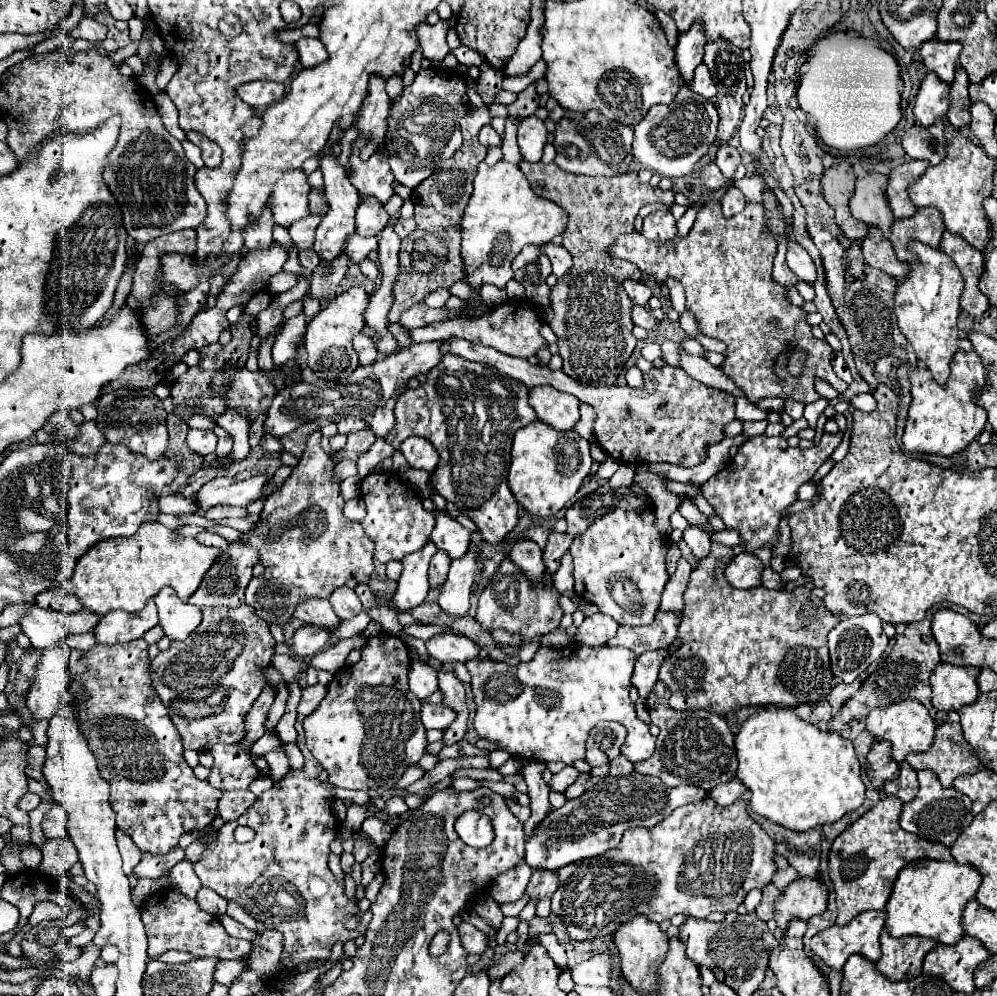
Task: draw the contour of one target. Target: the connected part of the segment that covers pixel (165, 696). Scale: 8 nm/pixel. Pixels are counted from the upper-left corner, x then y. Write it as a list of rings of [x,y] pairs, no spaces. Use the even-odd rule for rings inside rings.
[[[241,604],[239,608],[203,608],[203,622],[189,638],[171,642],[171,648],[159,652],[151,660],[151,682],[157,690],[169,718],[181,734],[185,750],[205,752],[217,742],[235,744],[245,736],[245,714],[257,700],[265,686],[265,666],[271,664],[273,636],[269,624],[253,614],[253,608]]]

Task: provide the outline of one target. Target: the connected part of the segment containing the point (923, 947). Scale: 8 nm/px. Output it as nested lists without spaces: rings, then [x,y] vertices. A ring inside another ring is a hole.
[[[887,930],[881,932],[881,958],[877,968],[891,980],[905,980],[921,974],[923,958],[937,944],[931,938],[901,936],[893,938]]]

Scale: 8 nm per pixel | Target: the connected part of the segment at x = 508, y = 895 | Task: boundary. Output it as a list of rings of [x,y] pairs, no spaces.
[[[523,864],[523,866],[515,866],[513,870],[509,870],[507,874],[501,874],[495,884],[491,884],[489,888],[489,896],[495,900],[495,902],[515,902],[523,896],[525,892],[525,886],[529,884],[529,878],[531,878],[533,870]]]

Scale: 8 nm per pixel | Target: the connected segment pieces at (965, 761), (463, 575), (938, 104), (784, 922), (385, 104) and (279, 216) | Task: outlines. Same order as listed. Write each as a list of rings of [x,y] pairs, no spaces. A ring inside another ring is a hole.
[[[945,722],[935,732],[935,742],[927,752],[913,752],[907,756],[913,770],[933,770],[943,788],[949,788],[961,774],[973,774],[981,762],[973,748],[965,742],[959,724]]]
[[[475,530],[469,538],[469,550],[465,552],[465,558],[453,560],[449,578],[441,588],[439,606],[453,616],[465,616],[469,610],[469,594],[471,586],[475,584],[477,574],[483,570],[483,538],[481,532]]]
[[[927,74],[917,98],[915,98],[915,118],[919,126],[931,126],[937,118],[945,118],[949,110],[949,84],[941,82],[935,74]]]
[[[799,878],[783,890],[783,898],[775,906],[775,922],[785,934],[791,920],[809,920],[827,908],[827,888],[813,878]]]
[[[373,74],[373,78],[369,80],[369,94],[359,110],[357,126],[361,134],[373,134],[375,142],[361,150],[361,158],[369,158],[375,152],[377,144],[383,142],[383,136],[387,132],[389,114],[391,114],[391,98],[385,90],[385,80]]]
[[[303,170],[287,172],[271,192],[267,206],[273,210],[273,218],[281,226],[291,226],[293,222],[305,218],[309,214],[307,194],[309,194],[307,174]]]

